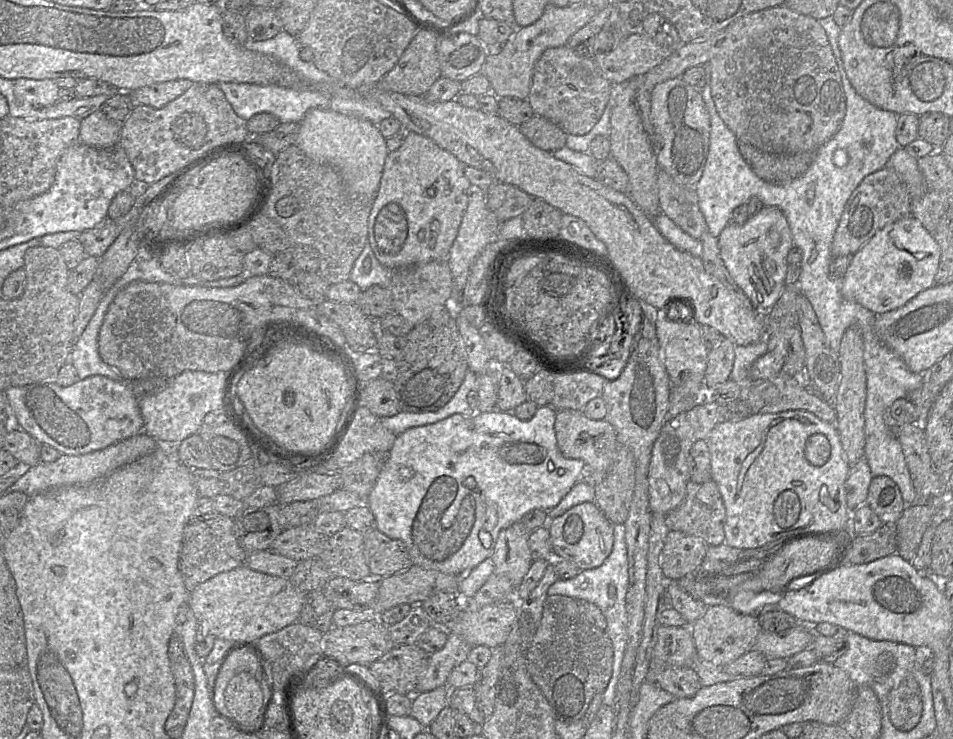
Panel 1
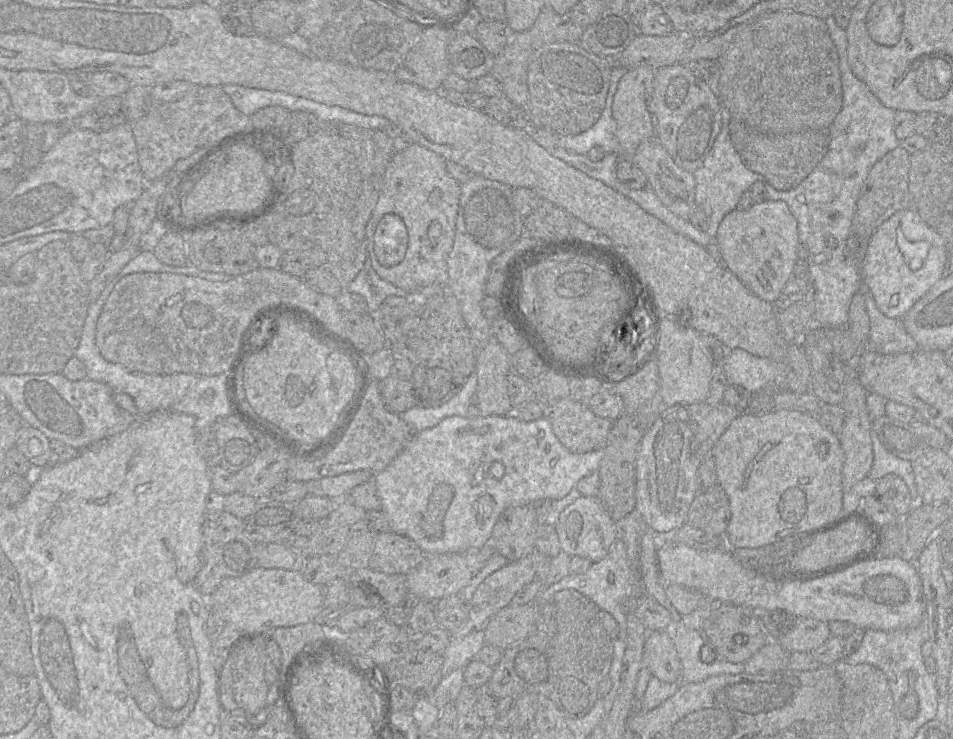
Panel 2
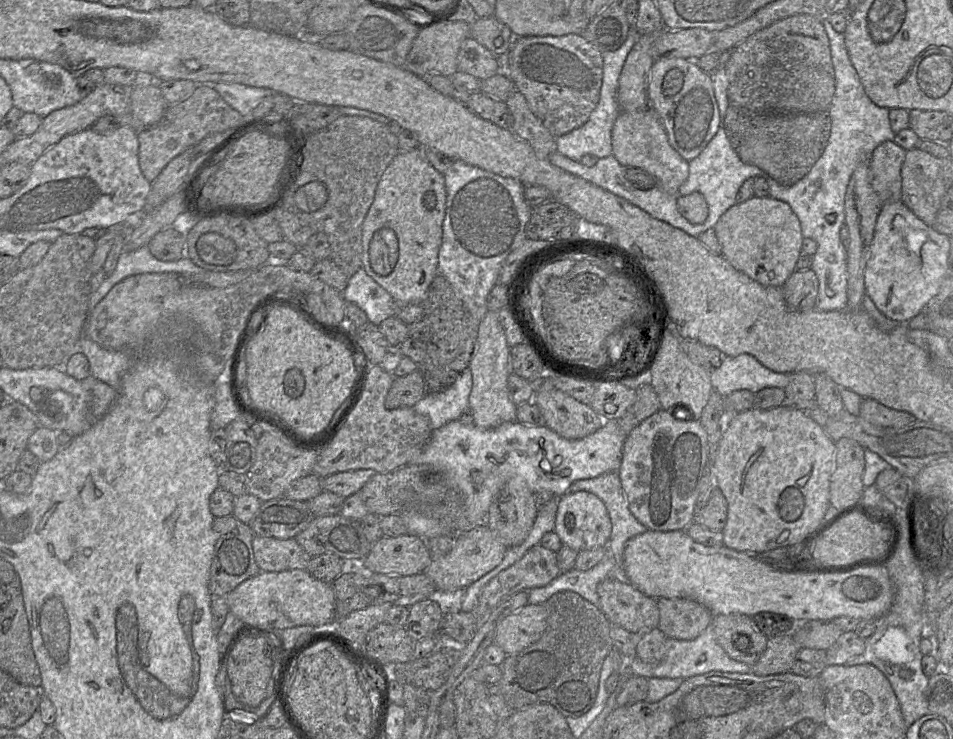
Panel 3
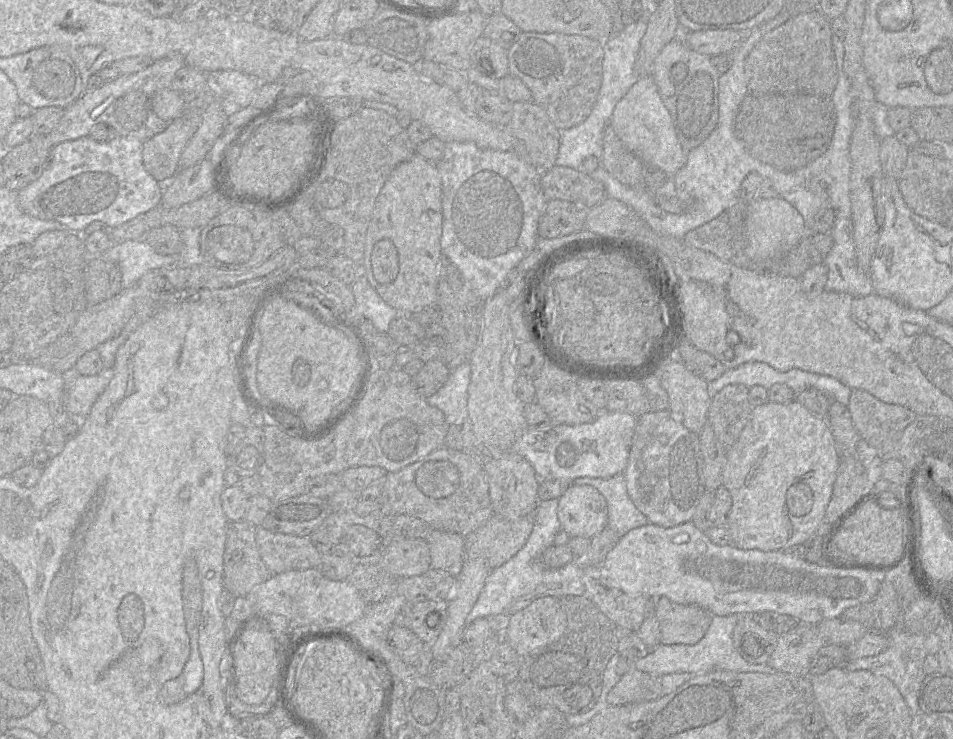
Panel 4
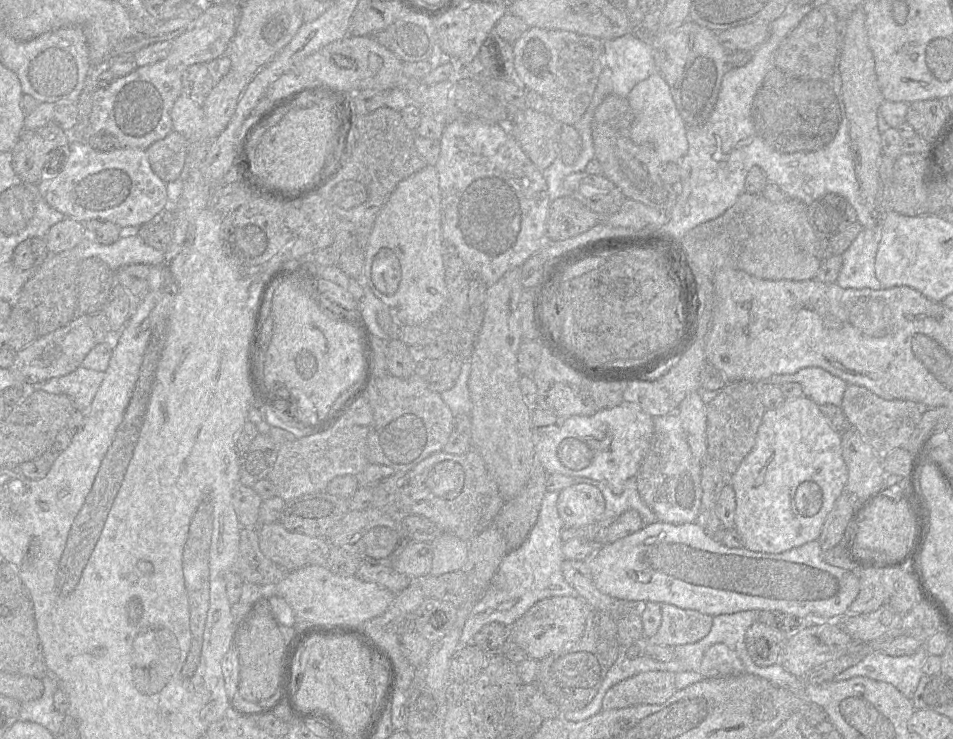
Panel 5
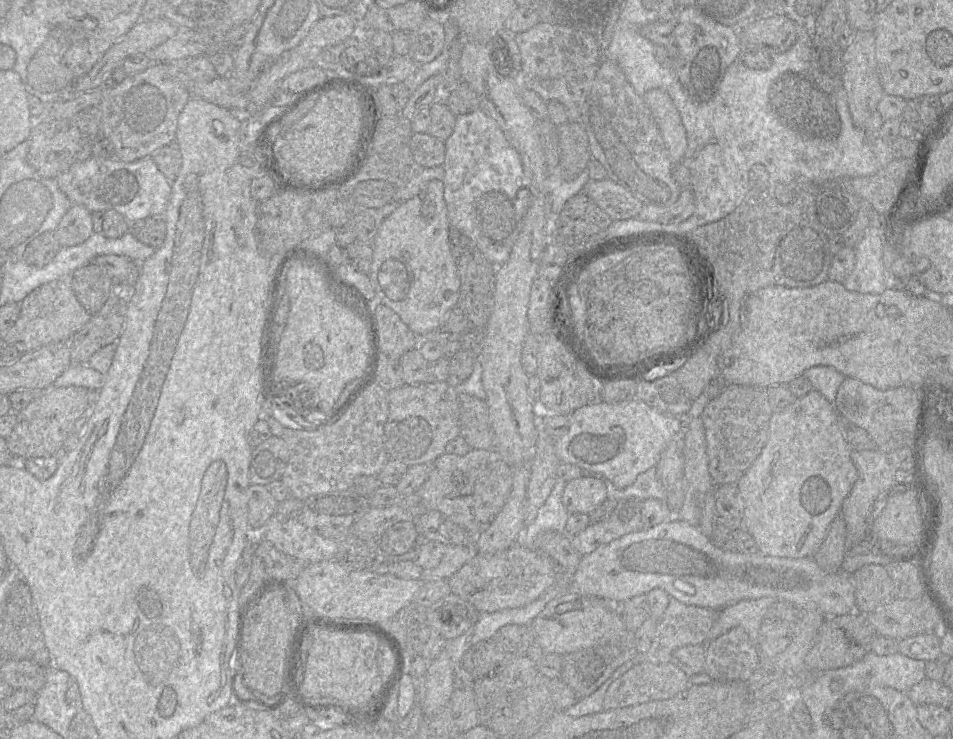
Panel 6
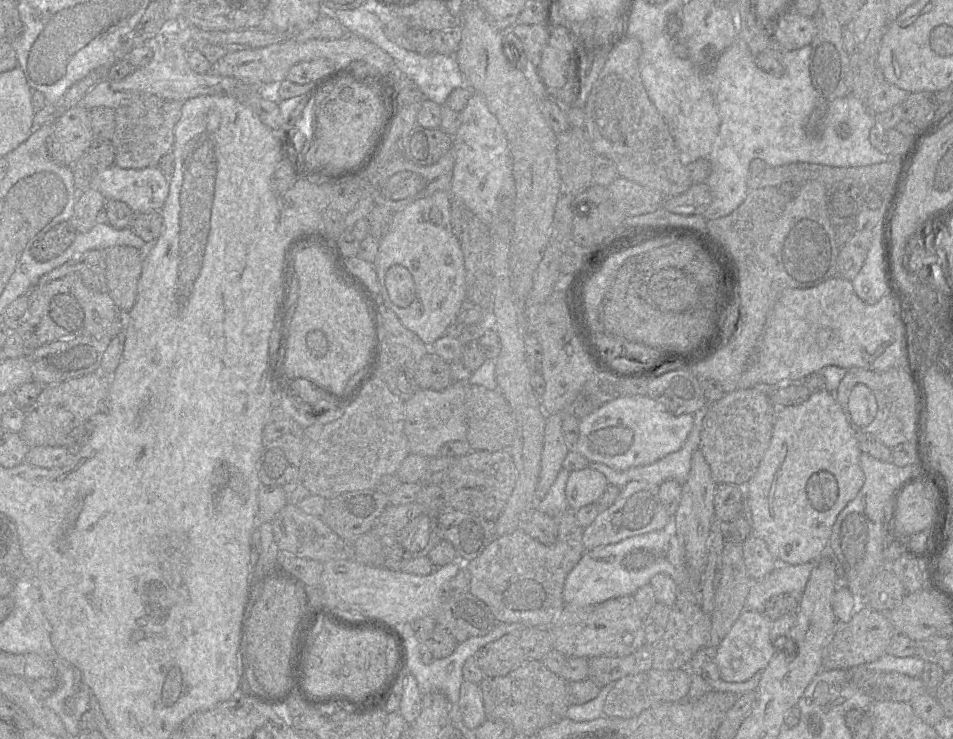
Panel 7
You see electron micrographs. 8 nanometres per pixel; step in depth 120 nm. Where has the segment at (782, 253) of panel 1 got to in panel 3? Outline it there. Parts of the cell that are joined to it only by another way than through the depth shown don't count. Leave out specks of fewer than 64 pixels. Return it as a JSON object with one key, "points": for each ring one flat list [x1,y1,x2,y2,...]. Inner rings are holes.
{"points":[[753,196,731,206,714,229,721,255,735,269,764,286,782,287,796,270,804,238,799,219,786,202]]}

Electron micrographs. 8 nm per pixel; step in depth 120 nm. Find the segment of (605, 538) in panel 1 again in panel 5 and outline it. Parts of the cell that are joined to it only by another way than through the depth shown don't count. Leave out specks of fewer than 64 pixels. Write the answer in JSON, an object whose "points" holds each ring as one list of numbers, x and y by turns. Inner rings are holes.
{"points":[[573,484,562,491,558,499,558,512,565,525,581,528,600,522,606,503,600,489,594,485]]}

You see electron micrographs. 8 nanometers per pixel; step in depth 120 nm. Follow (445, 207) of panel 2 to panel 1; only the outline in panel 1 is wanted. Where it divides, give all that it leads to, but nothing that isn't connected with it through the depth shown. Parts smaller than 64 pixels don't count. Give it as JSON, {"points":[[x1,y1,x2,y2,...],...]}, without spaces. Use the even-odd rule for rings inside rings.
{"points":[[405,132,403,144,388,153,378,191,368,217,368,243,381,265,398,270,433,260,445,261,466,211,472,185,464,173,465,165,430,138]]}

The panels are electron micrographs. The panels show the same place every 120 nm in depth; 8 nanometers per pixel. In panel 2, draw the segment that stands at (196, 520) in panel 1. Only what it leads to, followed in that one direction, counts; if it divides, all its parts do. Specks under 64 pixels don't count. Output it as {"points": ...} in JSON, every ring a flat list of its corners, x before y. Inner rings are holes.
{"points":[[226,511,206,513,202,527,202,567,194,579,196,589,204,596,211,595,223,579,239,577,258,567,256,543,247,536,244,520]]}

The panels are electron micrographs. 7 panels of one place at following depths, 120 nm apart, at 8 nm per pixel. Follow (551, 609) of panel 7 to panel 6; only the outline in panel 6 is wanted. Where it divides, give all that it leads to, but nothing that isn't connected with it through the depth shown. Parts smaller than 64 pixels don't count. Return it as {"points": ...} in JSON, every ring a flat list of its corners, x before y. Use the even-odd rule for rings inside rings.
{"points":[[518,542,495,554,477,554,447,579,451,592,471,603,479,612,496,612,526,606,557,582,553,560]]}

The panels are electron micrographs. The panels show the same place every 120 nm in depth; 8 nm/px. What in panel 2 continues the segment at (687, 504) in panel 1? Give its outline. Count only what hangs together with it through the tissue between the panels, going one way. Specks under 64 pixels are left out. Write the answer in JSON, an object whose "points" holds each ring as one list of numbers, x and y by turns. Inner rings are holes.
{"points":[[720,484,698,493,690,505,687,525,724,537,731,519,729,499]]}

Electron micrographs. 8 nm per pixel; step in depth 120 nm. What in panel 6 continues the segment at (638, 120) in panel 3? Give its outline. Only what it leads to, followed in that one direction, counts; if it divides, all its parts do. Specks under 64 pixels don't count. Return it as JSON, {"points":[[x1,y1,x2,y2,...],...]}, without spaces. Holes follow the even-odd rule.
{"points":[[660,88,649,90,642,97,653,114,671,161,681,162,687,149,687,137,680,113,672,99]]}

